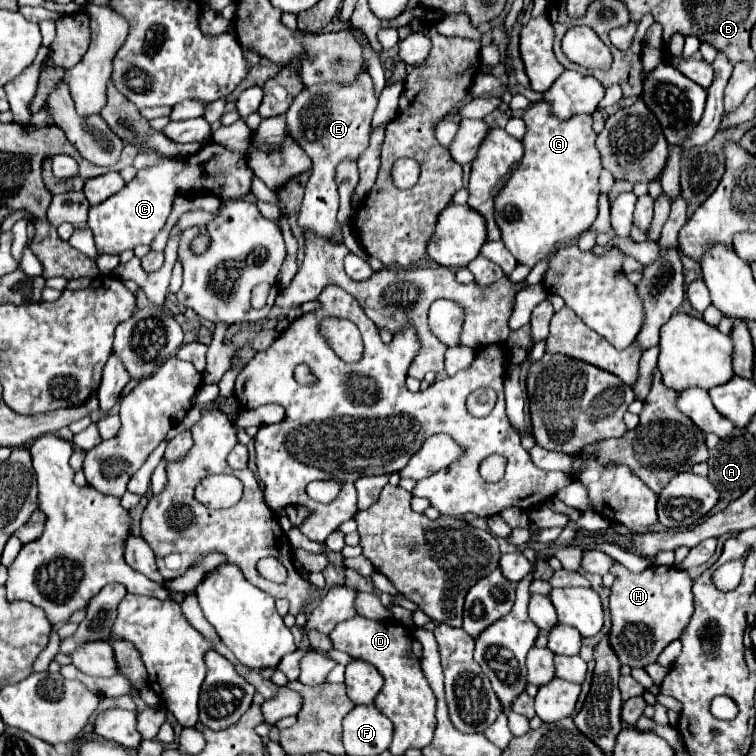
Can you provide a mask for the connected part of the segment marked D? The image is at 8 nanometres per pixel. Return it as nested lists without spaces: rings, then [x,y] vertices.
[[[356,615],[354,619],[338,623],[328,637],[338,651],[372,663],[384,677],[384,687],[376,695],[374,705],[394,723],[394,739],[388,751],[392,755],[404,755],[410,747],[424,749],[432,743],[436,729],[436,695],[420,667],[420,659],[412,653],[412,637],[408,635],[408,629],[394,619],[372,621]]]

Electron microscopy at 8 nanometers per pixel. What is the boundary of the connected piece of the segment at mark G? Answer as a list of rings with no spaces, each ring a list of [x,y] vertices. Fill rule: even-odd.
[[[538,101],[524,111],[522,121],[526,123],[526,135],[522,139],[524,159],[520,161],[520,165],[514,169],[506,185],[496,195],[494,219],[502,231],[502,241],[506,249],[512,251],[518,263],[534,267],[540,259],[550,257],[550,249],[560,239],[572,239],[594,223],[598,215],[598,195],[600,195],[598,177],[602,171],[602,163],[594,145],[596,133],[592,131],[590,115],[578,115],[562,123],[550,115],[550,107],[544,101],[542,103]]]

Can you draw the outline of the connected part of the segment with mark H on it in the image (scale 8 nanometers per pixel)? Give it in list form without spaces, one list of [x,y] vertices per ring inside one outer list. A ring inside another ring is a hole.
[[[618,561],[610,573],[616,577],[610,593],[610,645],[616,651],[620,663],[630,667],[650,665],[668,643],[680,637],[692,617],[692,579],[686,571],[660,565],[648,567],[640,573],[632,573]]]

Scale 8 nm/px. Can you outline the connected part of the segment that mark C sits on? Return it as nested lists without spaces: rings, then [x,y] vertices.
[[[208,143],[202,147],[198,155],[190,159],[162,159],[158,165],[138,171],[138,175],[116,195],[106,199],[100,205],[92,205],[88,211],[88,225],[94,233],[98,253],[116,253],[120,255],[126,249],[134,249],[136,245],[150,245],[156,233],[164,227],[172,199],[182,191],[188,193],[208,193],[216,187],[222,187],[222,197],[240,199],[250,191],[250,181],[254,173],[248,167],[248,153],[238,155],[224,149],[218,143]]]

